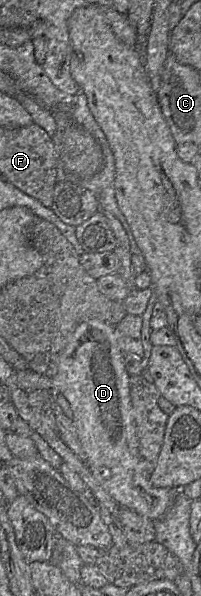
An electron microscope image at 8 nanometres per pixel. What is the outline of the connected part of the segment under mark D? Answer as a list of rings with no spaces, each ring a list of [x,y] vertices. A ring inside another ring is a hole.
[[[89,319],[77,325],[51,380],[54,388],[70,404],[85,463],[95,480],[119,507],[133,510],[152,521],[161,517],[180,490],[155,487],[148,478],[148,467],[138,449],[130,375],[126,370],[124,352],[115,338],[114,326],[100,319]]]

